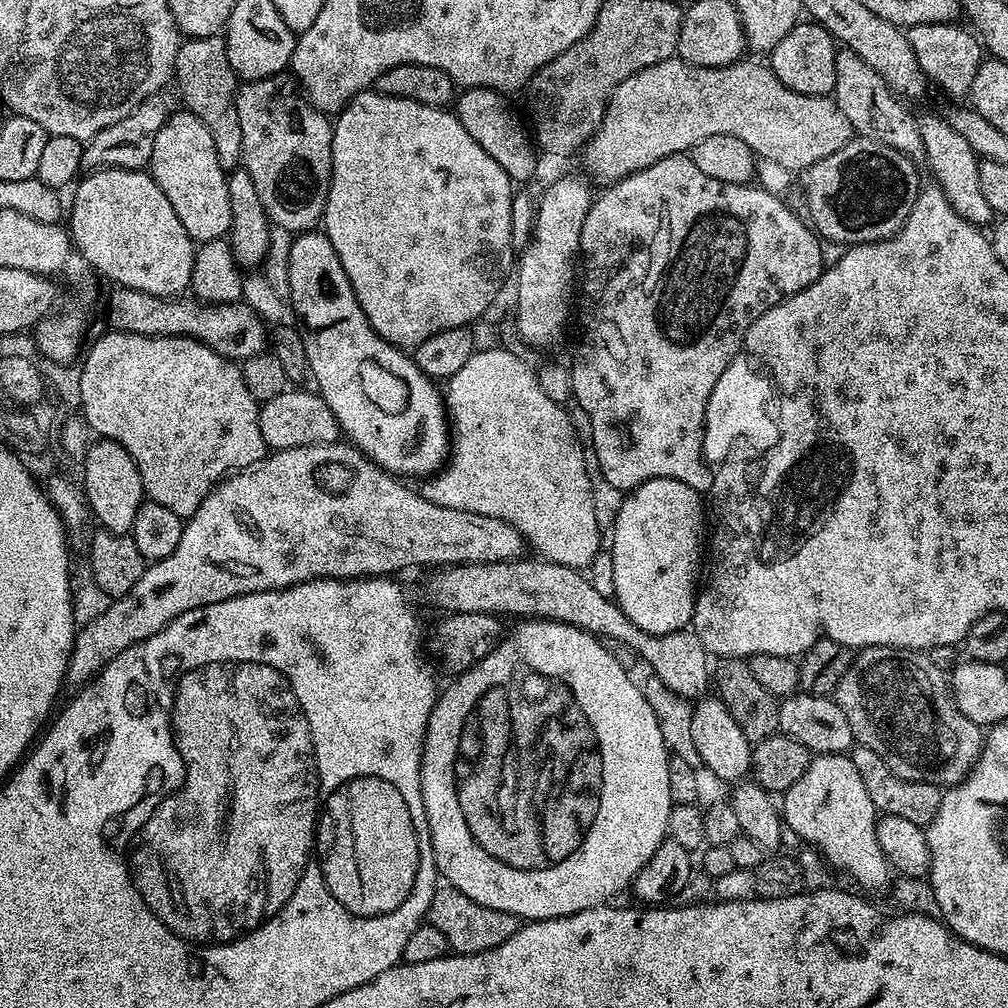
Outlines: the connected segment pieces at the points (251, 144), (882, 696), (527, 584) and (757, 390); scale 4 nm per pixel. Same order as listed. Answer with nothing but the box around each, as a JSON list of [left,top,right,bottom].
[[236,71,333,234],[834,648,986,786],[428,558,710,698],[704,344,782,466]]

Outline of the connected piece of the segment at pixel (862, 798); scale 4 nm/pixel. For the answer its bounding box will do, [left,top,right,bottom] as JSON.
[782,752,890,889]

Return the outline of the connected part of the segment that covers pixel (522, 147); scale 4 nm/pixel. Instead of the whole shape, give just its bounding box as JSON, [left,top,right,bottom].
[454,88,538,184]

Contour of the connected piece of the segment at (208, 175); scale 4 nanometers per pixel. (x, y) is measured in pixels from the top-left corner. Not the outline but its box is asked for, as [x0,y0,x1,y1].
[150,111,232,242]

